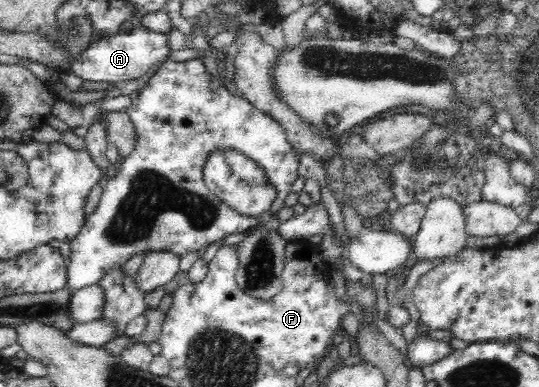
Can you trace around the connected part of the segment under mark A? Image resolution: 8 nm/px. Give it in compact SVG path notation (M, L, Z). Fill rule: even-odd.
M141 26L126 33L121 32L115 36L101 38L100 41L93 41L72 63L70 72L94 83L104 81L113 85L122 84L146 76L151 70L156 73L166 61L170 61L169 56L173 50L169 45L169 35L159 35Z

